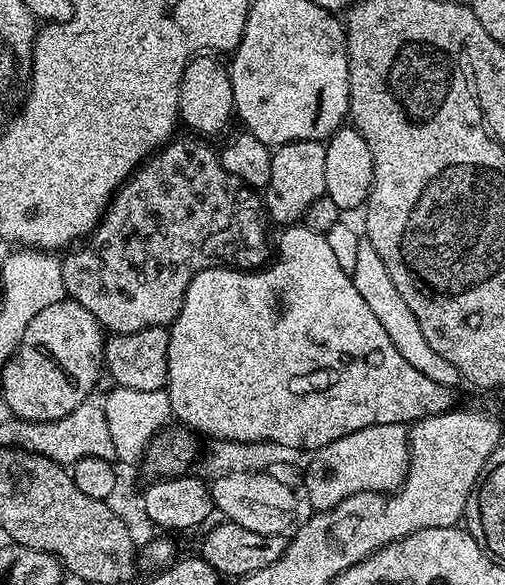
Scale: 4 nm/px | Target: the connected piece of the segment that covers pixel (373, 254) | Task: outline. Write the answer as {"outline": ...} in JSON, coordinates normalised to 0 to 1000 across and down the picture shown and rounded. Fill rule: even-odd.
{"outline":[[[723,409],[709,415],[709,443],[701,448],[693,472],[701,491],[709,491],[709,504],[717,504],[717,511],[725,511],[727,521],[733,523],[733,532],[749,538],[749,552],[756,552],[764,573],[772,573],[772,586],[788,593],[796,614],[804,614],[812,627],[836,634],[836,641],[859,648],[859,655],[897,662],[909,660],[907,655],[913,656],[915,646],[907,627],[899,627],[899,621],[883,621],[883,614],[875,614],[875,607],[867,607],[867,600],[859,600],[859,593],[844,586],[844,573],[836,573],[832,547],[820,538],[820,532],[812,532],[812,525],[804,525],[804,511],[788,504],[788,491],[780,477],[772,477],[772,463],[764,463],[764,450],[749,443],[749,429],[741,429],[735,415]]]}

